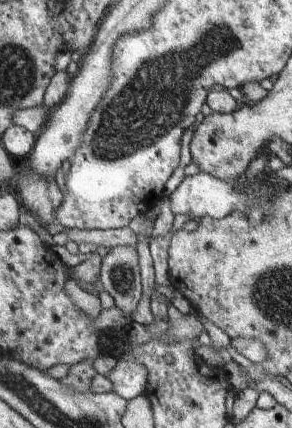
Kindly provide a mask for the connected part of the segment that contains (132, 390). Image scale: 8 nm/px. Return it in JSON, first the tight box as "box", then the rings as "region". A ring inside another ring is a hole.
{"box":[107,355,147,402],"region":[[[129,355],[118,358],[118,364],[107,378],[112,382],[112,391],[128,402],[143,395],[147,386],[146,368],[135,357]]]}

